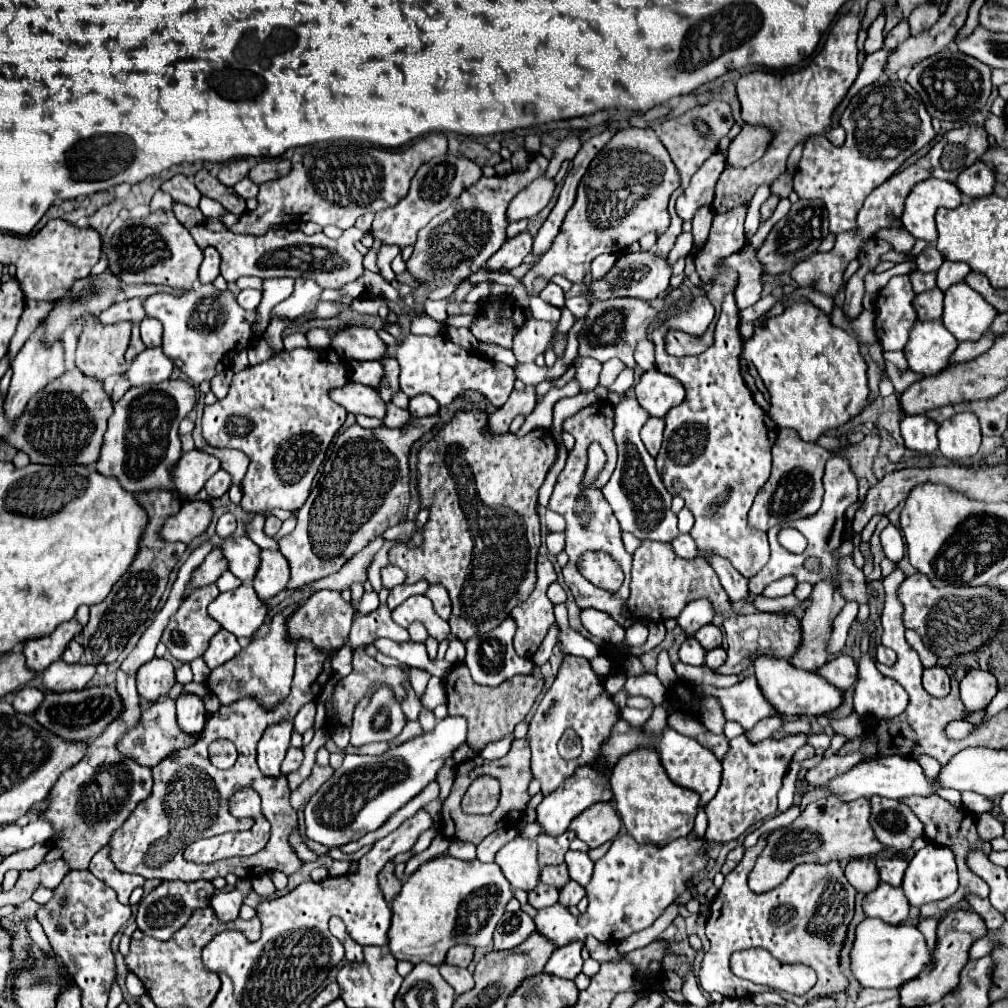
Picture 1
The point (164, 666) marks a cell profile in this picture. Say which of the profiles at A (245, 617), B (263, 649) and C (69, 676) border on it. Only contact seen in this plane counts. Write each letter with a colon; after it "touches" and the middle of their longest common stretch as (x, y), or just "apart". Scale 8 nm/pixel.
A: apart
B: apart
C: apart

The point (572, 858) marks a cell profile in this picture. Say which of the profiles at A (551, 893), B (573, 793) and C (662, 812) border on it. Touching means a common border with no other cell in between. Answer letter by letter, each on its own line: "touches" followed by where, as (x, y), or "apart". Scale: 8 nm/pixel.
A: apart
B: apart
C: apart

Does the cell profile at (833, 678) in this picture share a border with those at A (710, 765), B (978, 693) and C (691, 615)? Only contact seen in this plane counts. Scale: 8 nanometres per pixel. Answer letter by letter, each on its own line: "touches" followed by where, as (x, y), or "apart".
A: apart
B: apart
C: apart

